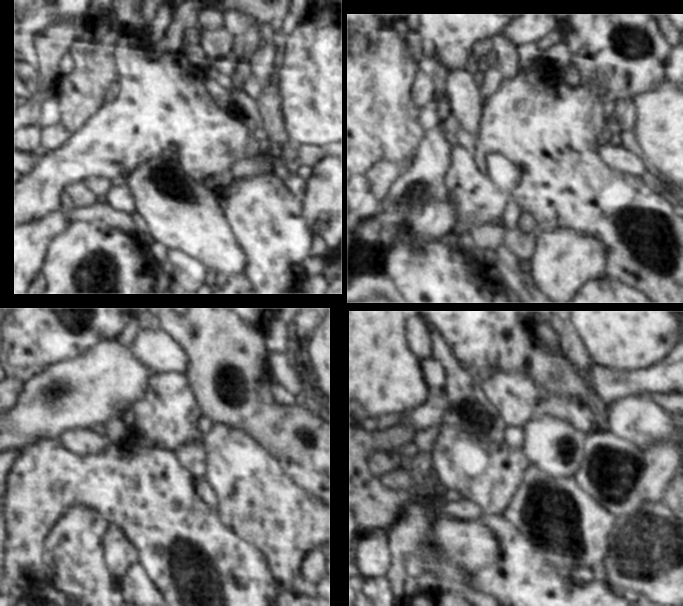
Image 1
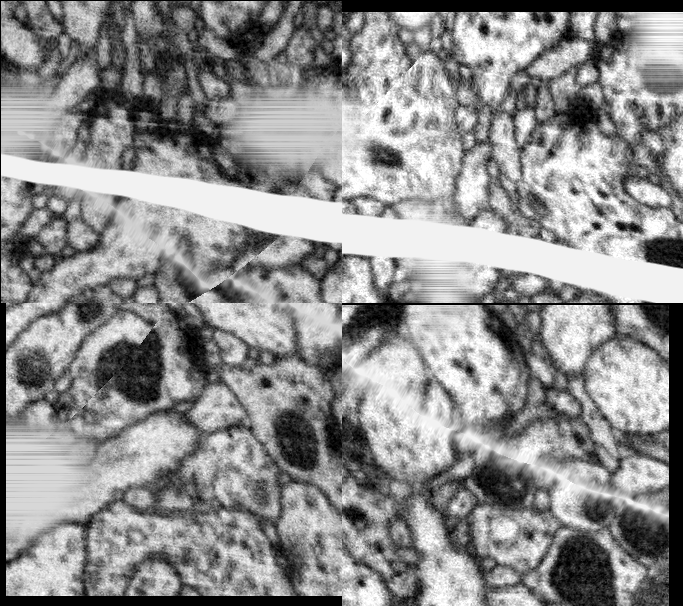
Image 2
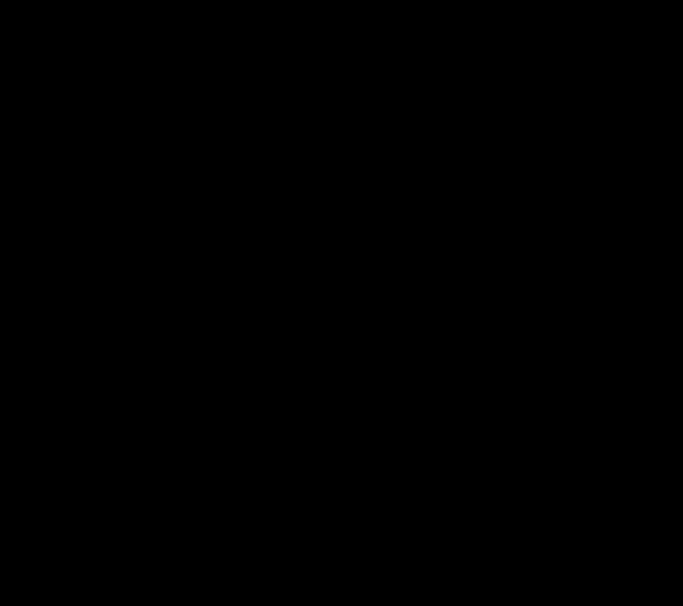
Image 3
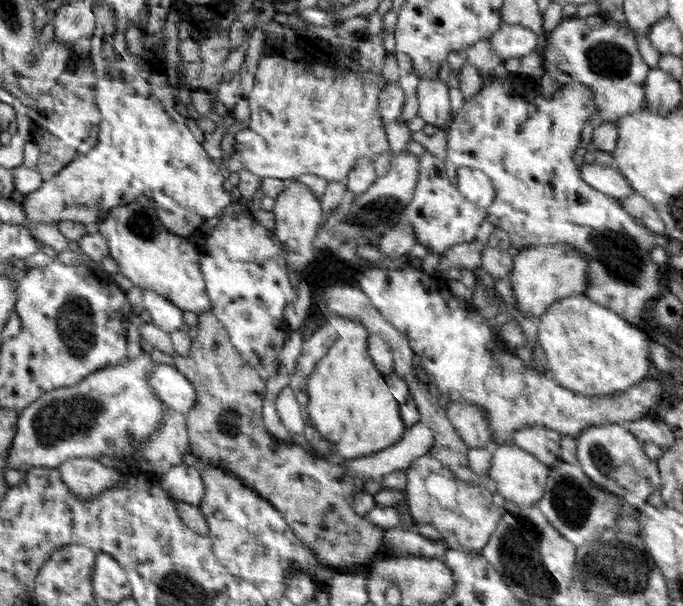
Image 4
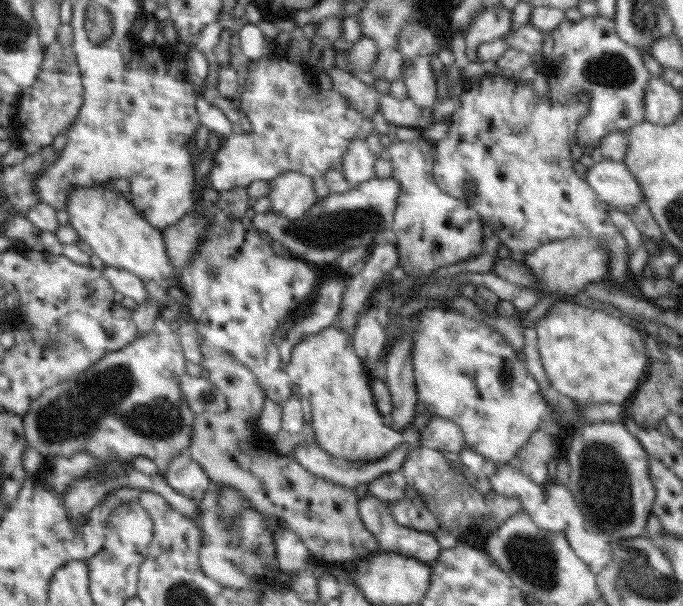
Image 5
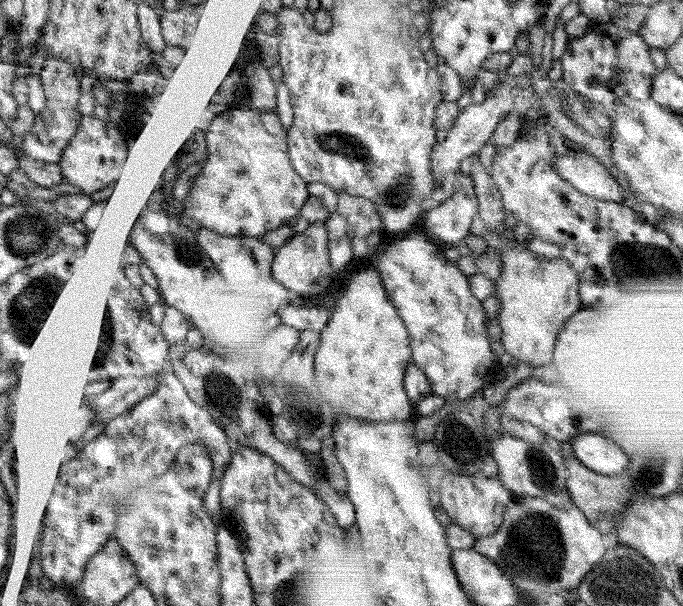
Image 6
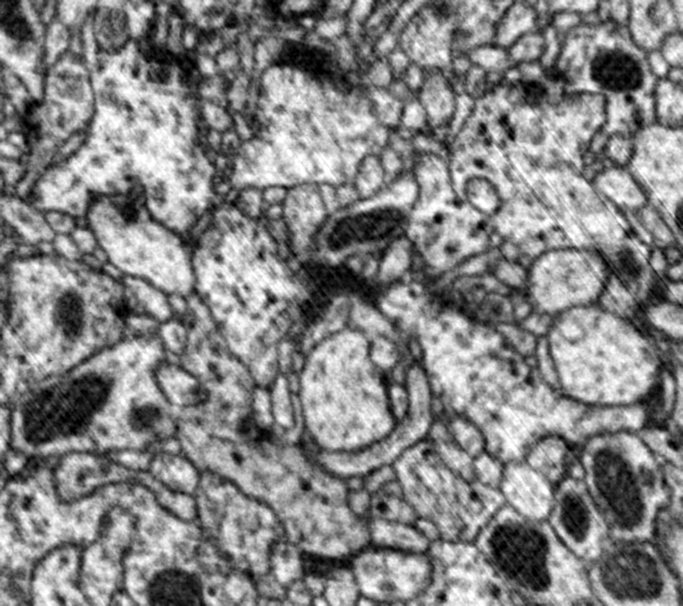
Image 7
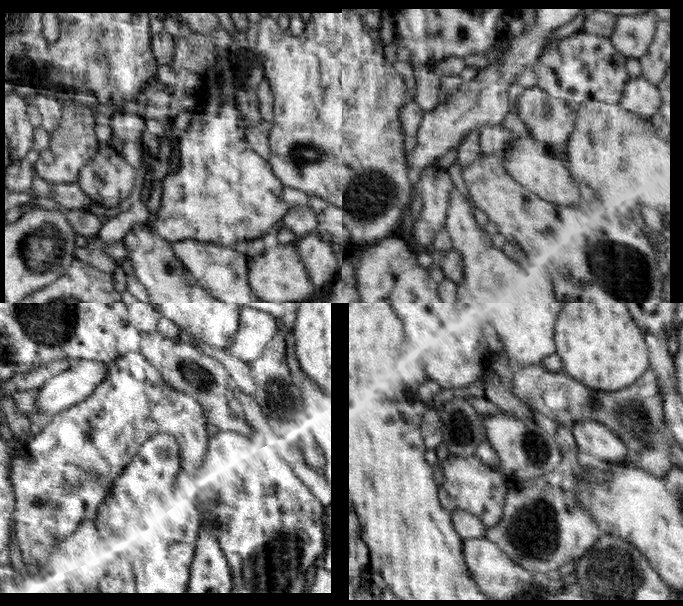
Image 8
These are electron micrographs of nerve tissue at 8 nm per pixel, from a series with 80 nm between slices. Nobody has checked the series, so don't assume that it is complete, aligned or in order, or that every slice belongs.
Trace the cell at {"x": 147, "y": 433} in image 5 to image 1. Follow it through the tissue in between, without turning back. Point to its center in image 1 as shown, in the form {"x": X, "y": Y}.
{"x": 99, "y": 385}

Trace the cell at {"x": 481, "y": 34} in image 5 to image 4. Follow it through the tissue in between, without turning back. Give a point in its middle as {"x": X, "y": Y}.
{"x": 519, "y": 7}

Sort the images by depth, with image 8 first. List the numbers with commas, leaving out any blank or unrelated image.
8, 6, 2, 1, 4, 7, 5

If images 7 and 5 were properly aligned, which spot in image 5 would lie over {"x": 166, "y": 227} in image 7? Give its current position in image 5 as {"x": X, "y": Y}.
{"x": 153, "y": 222}

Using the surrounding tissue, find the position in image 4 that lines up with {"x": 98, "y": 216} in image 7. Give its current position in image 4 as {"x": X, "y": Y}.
{"x": 105, "y": 224}

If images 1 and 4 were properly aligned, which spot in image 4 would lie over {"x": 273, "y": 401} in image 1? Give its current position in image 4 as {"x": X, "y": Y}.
{"x": 271, "y": 436}

